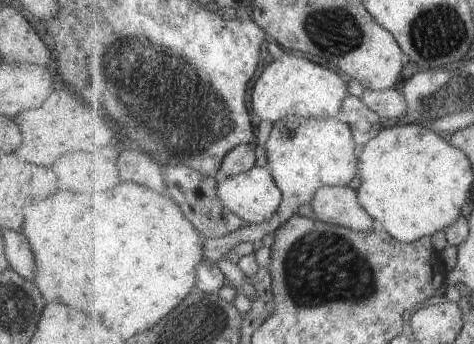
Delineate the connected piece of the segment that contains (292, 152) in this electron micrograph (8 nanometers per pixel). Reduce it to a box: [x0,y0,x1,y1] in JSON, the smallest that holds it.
[204,115,360,262]

